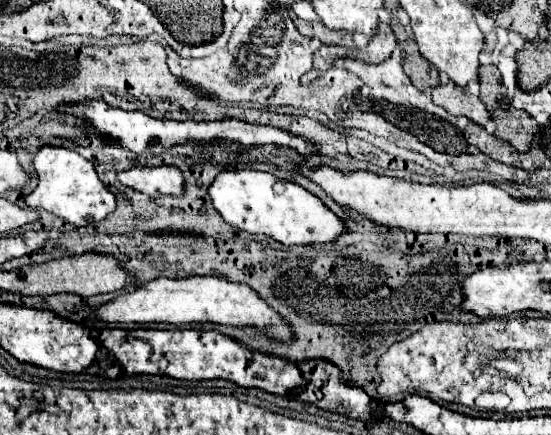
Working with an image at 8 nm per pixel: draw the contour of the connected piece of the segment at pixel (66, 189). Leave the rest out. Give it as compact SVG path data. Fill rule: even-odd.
M43 146L35 154L33 164L39 174L39 184L25 198L27 206L31 206L35 210L53 212L55 216L59 216L75 226L89 226L93 222L103 220L107 214L111 214L115 210L115 206L117 206L115 196L97 178L93 162L83 158L81 154L67 150L67 148Z

